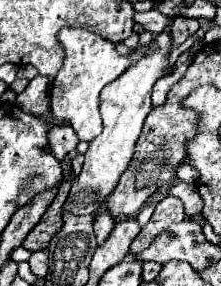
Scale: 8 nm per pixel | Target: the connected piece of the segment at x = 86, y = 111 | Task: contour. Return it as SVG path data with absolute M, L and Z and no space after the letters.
M67 27L57 33L57 41L63 45L65 61L59 69L53 89L51 89L51 113L53 117L61 121L71 121L71 127L82 141L90 142L103 129L101 115L99 115L99 93L105 85L115 81L139 55L147 51L149 45L141 45L135 49L131 57L121 57L115 51L115 45L111 41L101 39L99 35L79 29L79 27Z

